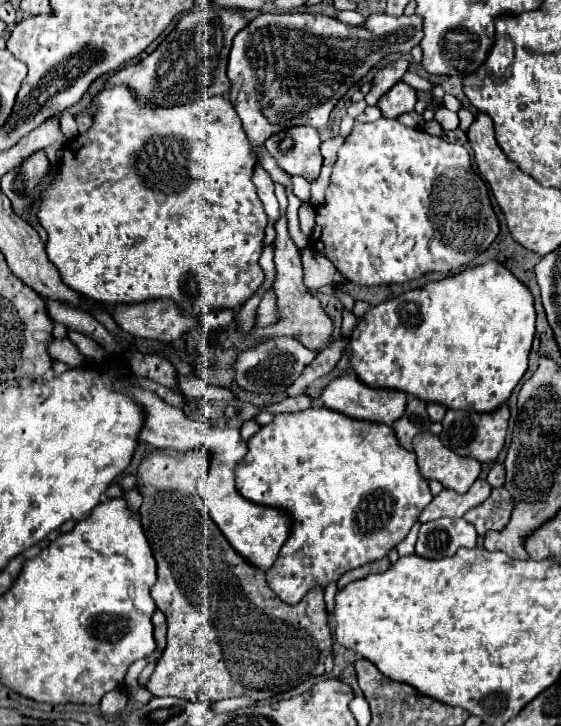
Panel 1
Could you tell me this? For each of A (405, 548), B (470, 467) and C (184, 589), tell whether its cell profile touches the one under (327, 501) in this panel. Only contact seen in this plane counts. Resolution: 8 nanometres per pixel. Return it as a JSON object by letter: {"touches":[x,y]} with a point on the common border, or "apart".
{"A":{"touches":[407,534]},"B":{"touches":[418,467]},"C":{"touches":[283,599]}}

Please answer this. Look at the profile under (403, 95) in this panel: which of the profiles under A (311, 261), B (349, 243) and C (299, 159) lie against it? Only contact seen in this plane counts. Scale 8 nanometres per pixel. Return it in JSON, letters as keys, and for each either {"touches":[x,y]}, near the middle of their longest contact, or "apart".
{"A":"apart","B":{"touches":[389,118]},"C":"apart"}

